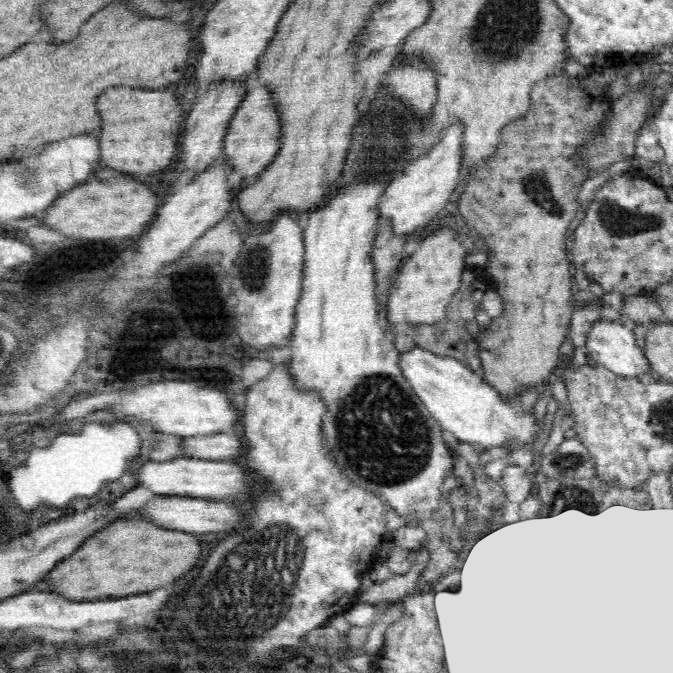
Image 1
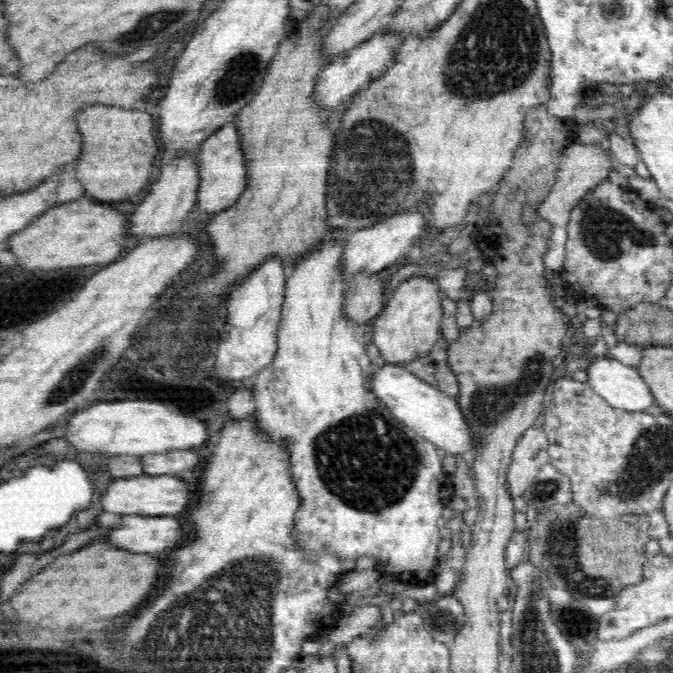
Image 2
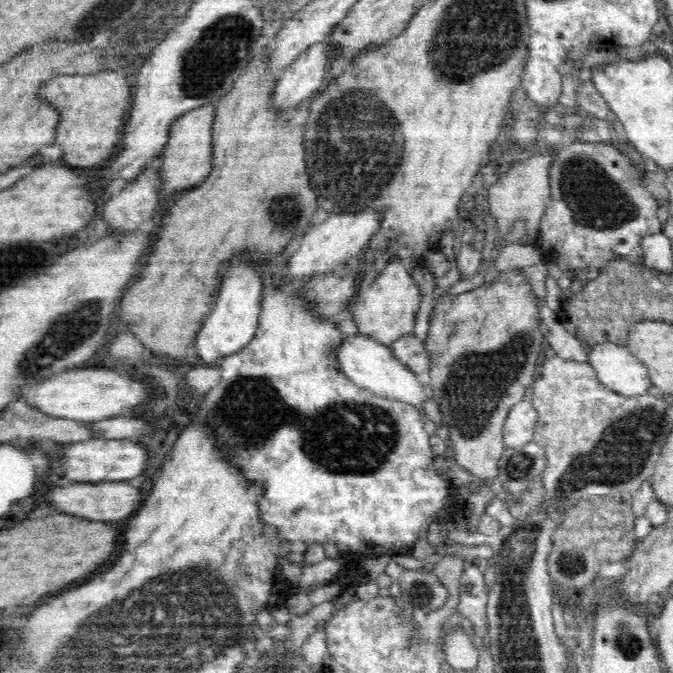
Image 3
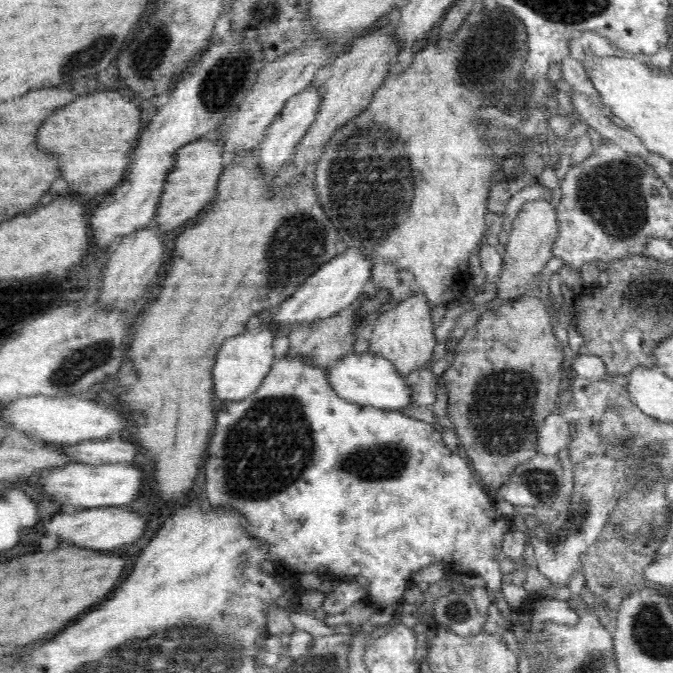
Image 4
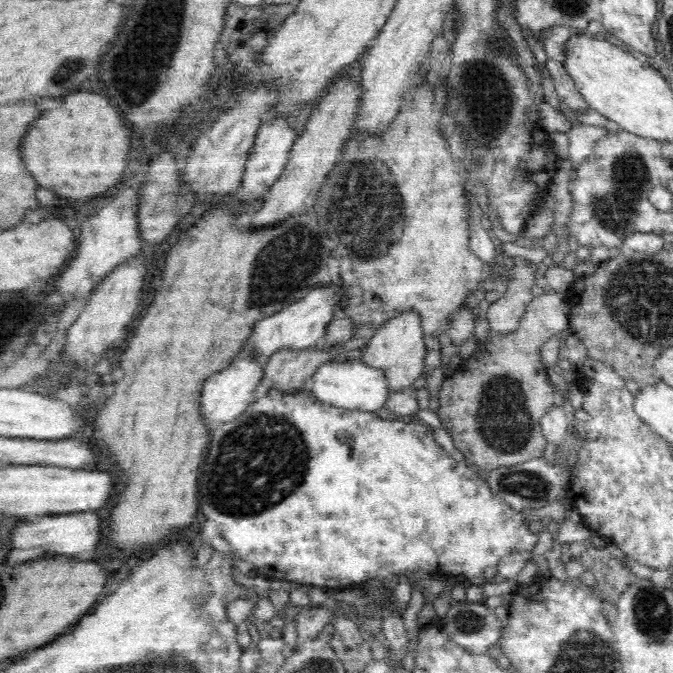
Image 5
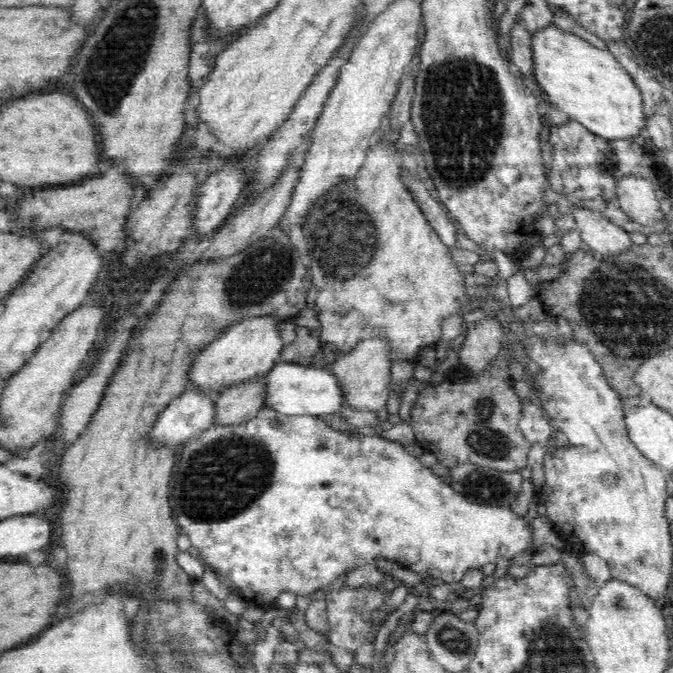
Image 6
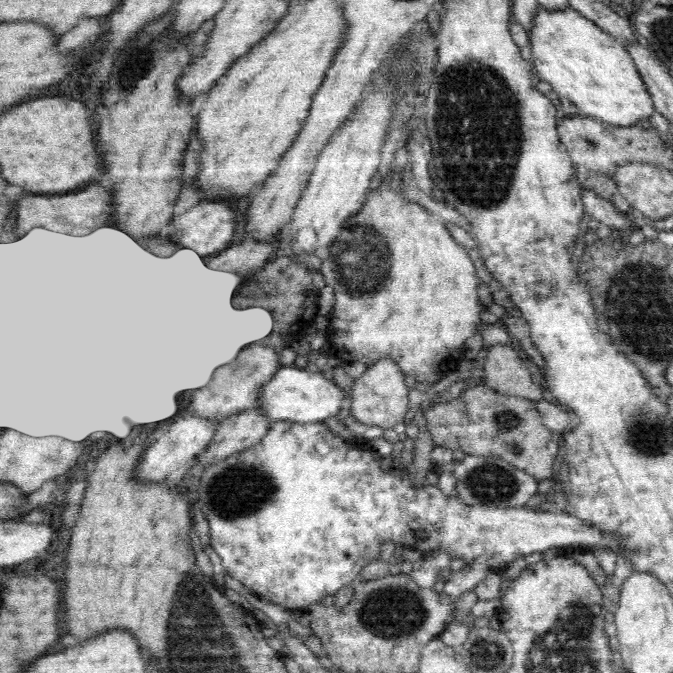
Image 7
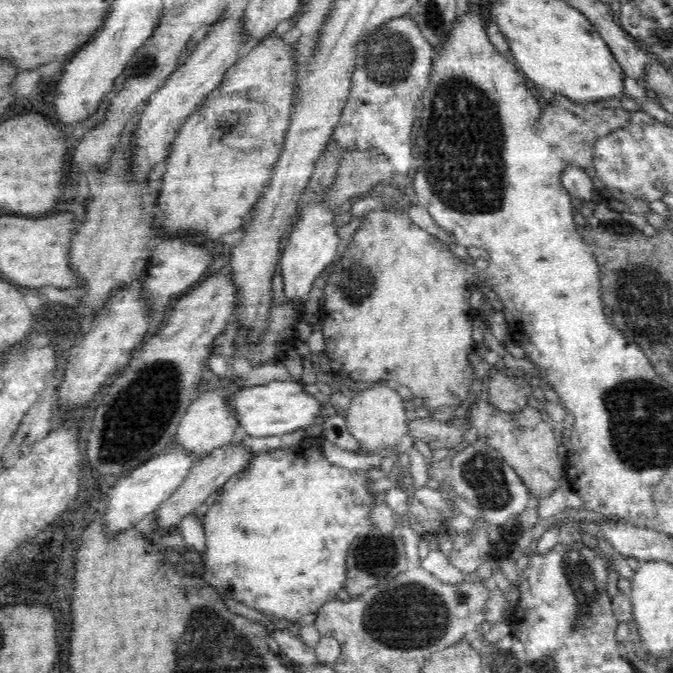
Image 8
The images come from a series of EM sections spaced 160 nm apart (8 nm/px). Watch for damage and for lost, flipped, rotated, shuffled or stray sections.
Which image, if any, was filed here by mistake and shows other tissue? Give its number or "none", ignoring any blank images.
none

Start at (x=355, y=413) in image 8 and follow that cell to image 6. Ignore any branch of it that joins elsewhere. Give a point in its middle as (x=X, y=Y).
(x=366, y=373)

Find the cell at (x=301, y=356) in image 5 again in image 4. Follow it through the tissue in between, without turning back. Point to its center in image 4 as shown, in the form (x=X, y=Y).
(x=330, y=341)

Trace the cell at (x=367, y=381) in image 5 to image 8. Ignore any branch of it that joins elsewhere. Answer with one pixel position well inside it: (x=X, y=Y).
(x=273, y=408)

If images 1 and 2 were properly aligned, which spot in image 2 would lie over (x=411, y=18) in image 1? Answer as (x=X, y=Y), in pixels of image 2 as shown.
(x=403, y=36)

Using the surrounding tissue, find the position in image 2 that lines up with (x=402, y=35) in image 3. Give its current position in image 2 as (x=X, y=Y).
(x=411, y=68)

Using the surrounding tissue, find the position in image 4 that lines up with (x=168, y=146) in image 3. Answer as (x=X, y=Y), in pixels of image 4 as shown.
(x=187, y=166)

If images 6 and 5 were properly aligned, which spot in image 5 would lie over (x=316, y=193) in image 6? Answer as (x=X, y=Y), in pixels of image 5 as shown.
(x=336, y=192)

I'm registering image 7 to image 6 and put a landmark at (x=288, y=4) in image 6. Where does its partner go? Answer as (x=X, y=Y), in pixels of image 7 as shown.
(x=305, y=4)

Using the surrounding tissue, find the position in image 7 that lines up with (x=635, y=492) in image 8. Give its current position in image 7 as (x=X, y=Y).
(x=630, y=502)

